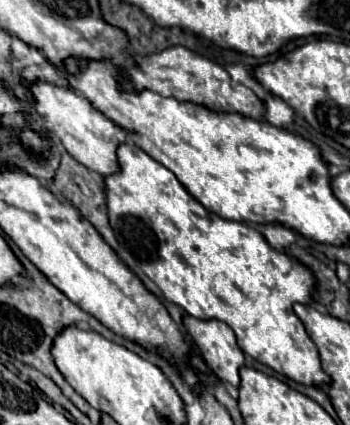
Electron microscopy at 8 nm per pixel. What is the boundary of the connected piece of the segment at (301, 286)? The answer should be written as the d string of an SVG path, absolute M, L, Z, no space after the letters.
M131 140L119 146L117 156L121 170L105 178L111 228L121 248L139 264L141 272L157 284L163 296L199 320L225 322L235 332L239 348L277 374L305 386L329 386L331 378L321 368L317 348L305 332L305 324L301 324L301 318L293 312L293 304L311 304L315 300L313 296L319 284L313 272L287 252L269 246L263 234L253 226L225 220L203 208L171 170L153 160Z

